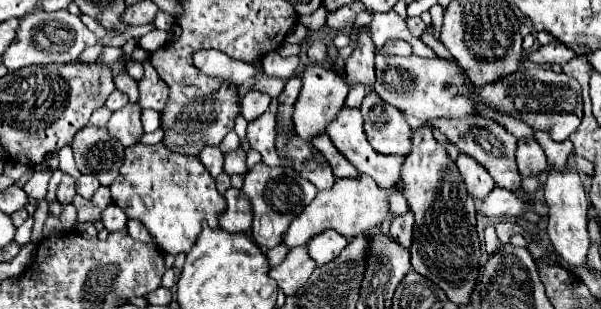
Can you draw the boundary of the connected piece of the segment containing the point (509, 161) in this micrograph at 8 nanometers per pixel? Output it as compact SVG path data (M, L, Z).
M484 117L460 119L460 121L434 119L430 125L438 127L460 149L460 153L466 153L466 155L474 157L478 163L482 163L498 187L504 187L504 189L514 191L514 193L522 193L522 185L520 185L522 175L516 167L516 143L518 143L518 139L512 133L508 133L502 125L498 125L496 121L490 121L490 119L484 119Z

